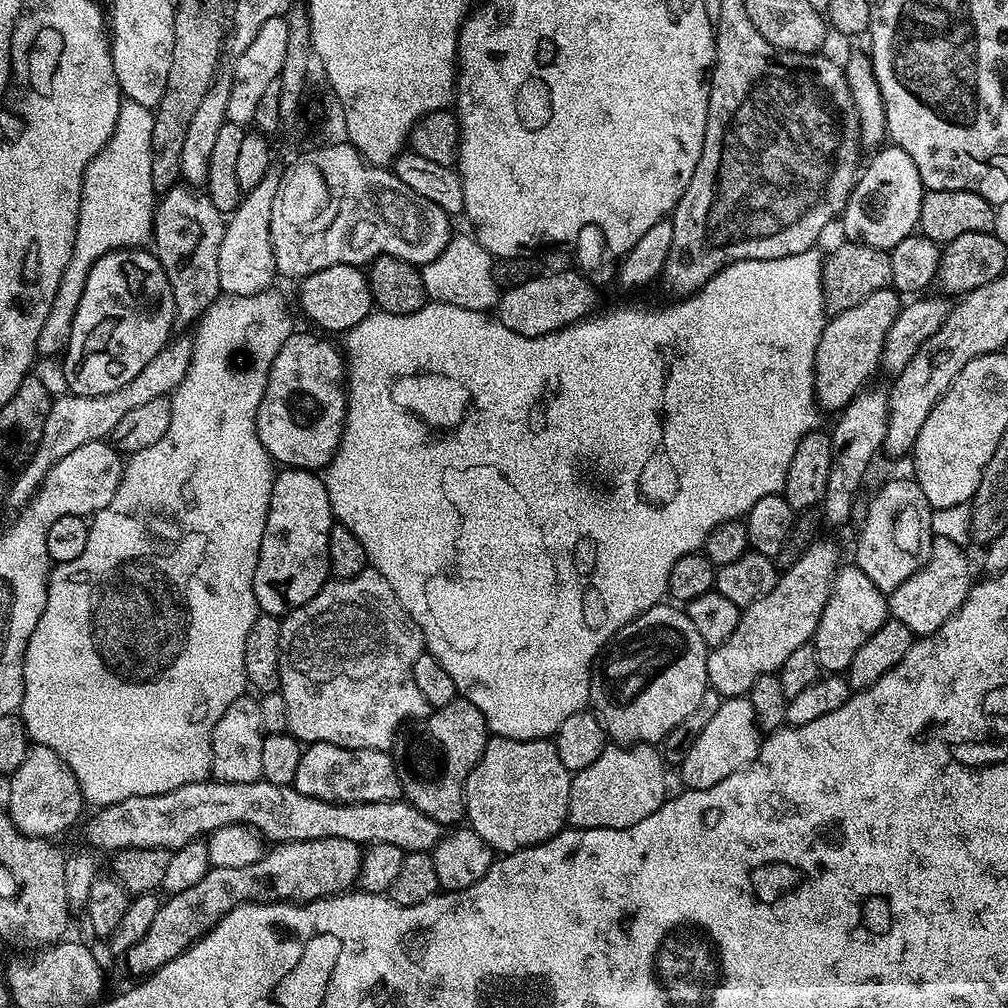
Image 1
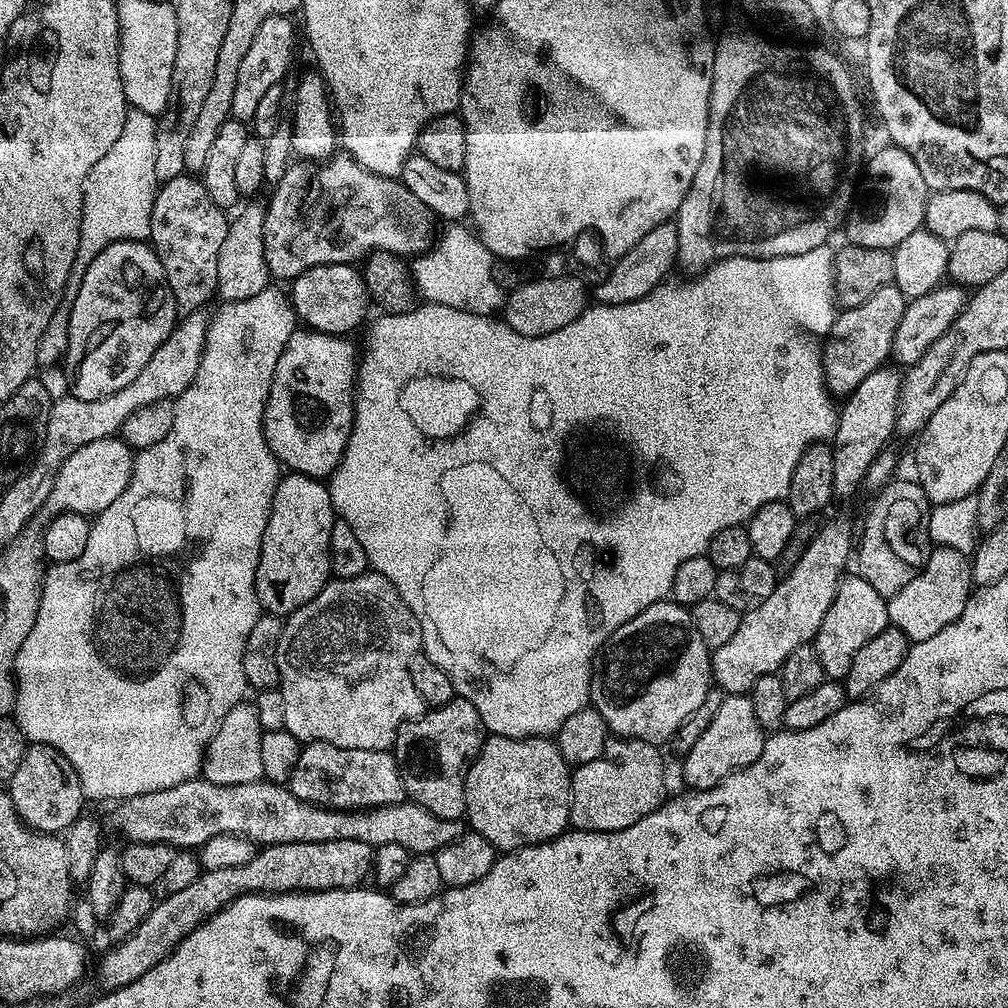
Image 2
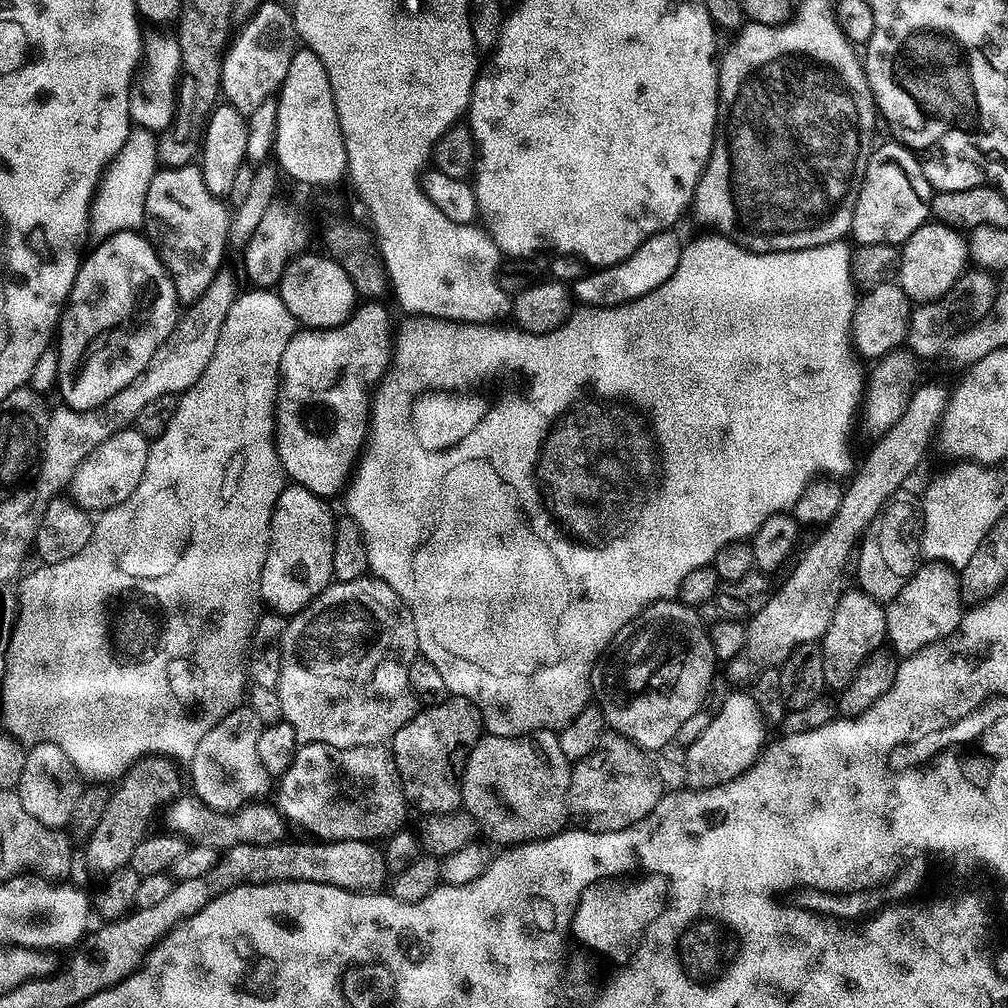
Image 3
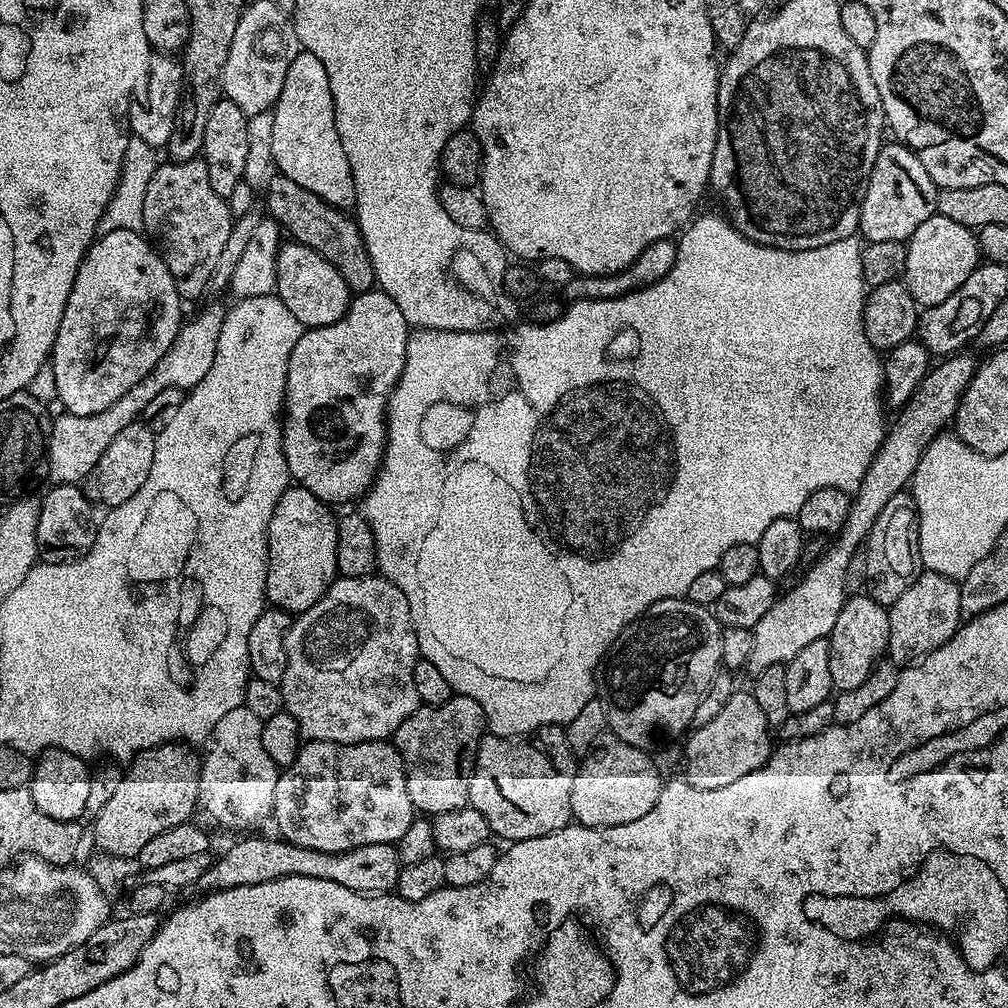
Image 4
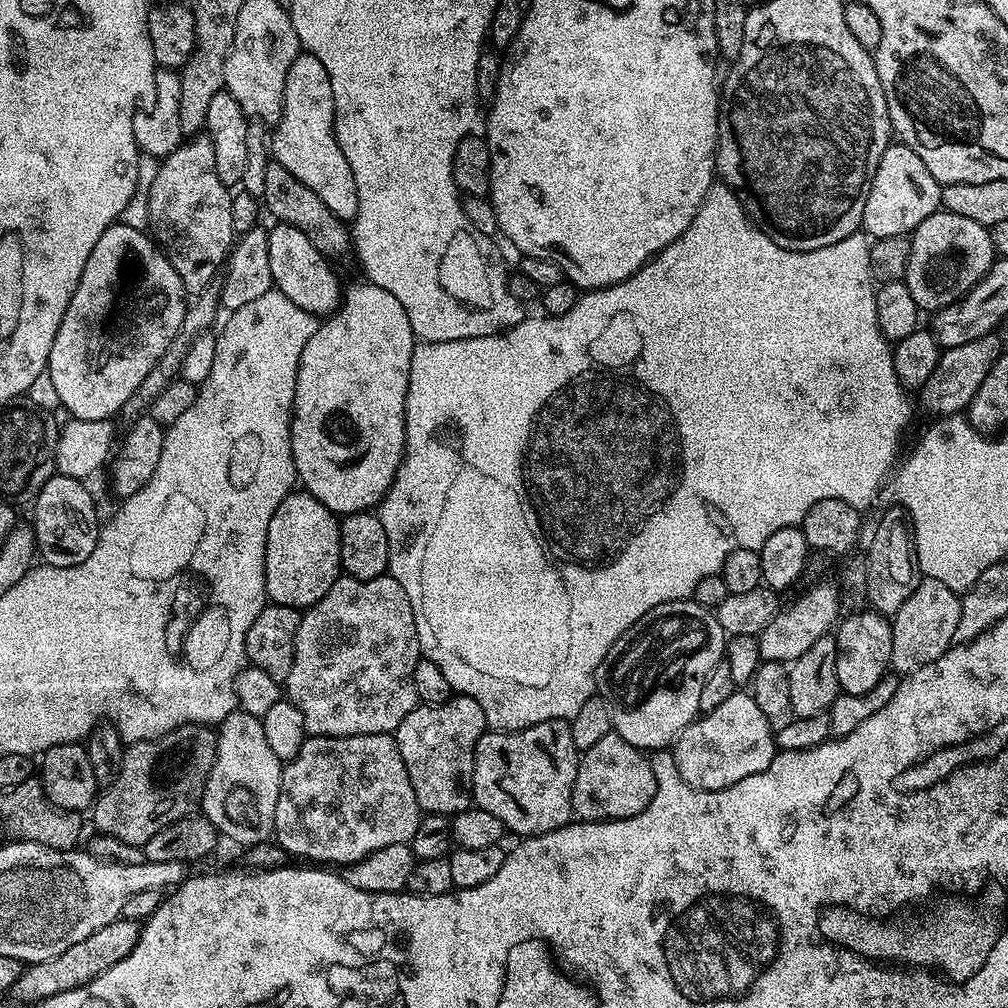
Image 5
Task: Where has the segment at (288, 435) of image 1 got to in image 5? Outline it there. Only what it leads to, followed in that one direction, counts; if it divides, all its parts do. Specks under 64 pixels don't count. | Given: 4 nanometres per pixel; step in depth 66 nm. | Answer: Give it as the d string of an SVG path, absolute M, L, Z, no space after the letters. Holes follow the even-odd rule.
M363 282L364 284L352 284L343 289L342 303L339 309L327 317L323 322L317 323L314 335L310 337L310 342L306 342L306 350L302 350L302 358L298 362L298 378L294 386L294 402L292 403L292 453L294 454L294 466L296 467L296 479L302 485L303 491L308 492L314 498L318 498L318 502L322 502L322 506L326 506L331 512L335 512L337 517L343 518L354 514L355 512L367 512L375 509L380 501L384 499L384 495L390 490L392 480L396 477L396 472L400 469L400 461L404 458L404 443L406 442L406 430L404 429L404 407L406 406L406 390L410 382L410 362L412 355L418 343L416 336L412 332L410 326L410 318L406 318L406 310L402 310L402 302L398 302L398 298L394 298L394 294L390 294L390 290L382 290L382 286L371 282Z

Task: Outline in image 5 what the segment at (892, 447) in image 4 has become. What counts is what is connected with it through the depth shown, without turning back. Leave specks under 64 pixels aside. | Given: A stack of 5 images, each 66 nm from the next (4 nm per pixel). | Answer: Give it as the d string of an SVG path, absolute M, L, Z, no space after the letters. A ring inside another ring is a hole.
M989 334L982 338L974 338L974 342L962 342L962 346L954 346L941 351L938 366L934 366L934 374L926 378L926 382L918 389L918 404L928 412L933 412L933 417L955 416L963 413L968 404L978 394L978 386L986 382L986 374L998 362L1002 355L999 335ZM817 582L805 587L804 593L792 605L781 607L776 617L763 630L758 637L760 641L760 658L765 660L779 660L791 662L802 658L818 638L829 635L841 615L839 590L835 583Z

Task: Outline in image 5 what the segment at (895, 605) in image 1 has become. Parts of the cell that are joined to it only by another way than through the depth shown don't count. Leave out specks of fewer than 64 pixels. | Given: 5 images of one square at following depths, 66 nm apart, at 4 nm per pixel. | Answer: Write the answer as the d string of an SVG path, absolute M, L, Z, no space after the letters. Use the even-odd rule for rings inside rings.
M921 579L916 585L915 590L902 602L900 609L896 611L895 616L891 617L892 621L892 663L891 671L896 674L907 674L918 670L922 666L932 664L934 661L952 647L954 630L958 630L960 621L960 601L961 597L950 586L942 586L942 582Z

